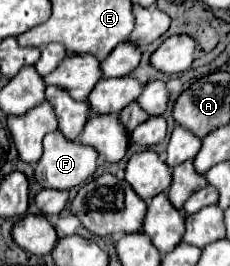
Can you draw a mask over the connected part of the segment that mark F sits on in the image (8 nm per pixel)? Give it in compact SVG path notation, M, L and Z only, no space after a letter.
M53 131L43 139L43 157L39 159L35 177L43 187L71 189L75 185L83 185L85 181L89 181L95 175L97 165L99 165L99 153L93 147L83 145L79 141L69 141L63 137L61 131Z

